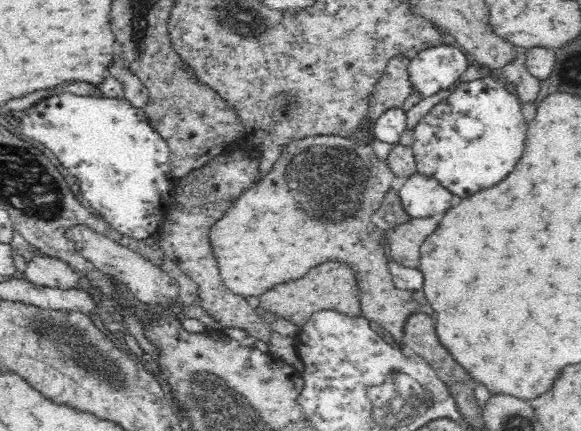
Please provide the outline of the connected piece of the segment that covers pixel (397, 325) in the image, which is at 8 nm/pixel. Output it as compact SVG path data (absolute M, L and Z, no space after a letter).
M334 134L306 136L291 143L277 159L272 171L239 195L235 204L211 227L212 252L221 281L233 293L259 297L281 282L301 278L309 268L325 260L351 264L357 274L360 313L385 328L393 336L393 346L404 346L404 328L407 320L417 313L418 304L411 292L395 288L390 271L388 235L379 231L370 220L384 196L393 190L395 176L390 164L381 161L370 144L353 143Z

